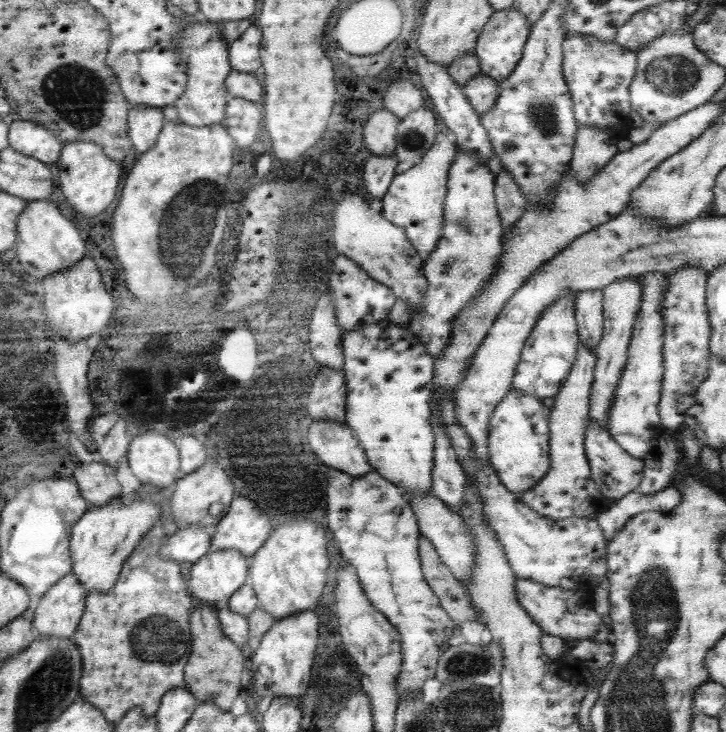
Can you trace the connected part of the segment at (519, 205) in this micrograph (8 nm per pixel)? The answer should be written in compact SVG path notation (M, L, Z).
M504 166L502 172L495 176L494 195L503 232L507 232L522 217L526 201L518 183L508 170L504 170Z

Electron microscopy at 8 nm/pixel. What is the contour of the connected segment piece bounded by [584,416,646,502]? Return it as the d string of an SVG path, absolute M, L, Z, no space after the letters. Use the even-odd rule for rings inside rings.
M590 416L586 419L584 449L591 468L592 480L598 486L600 493L606 496L610 502L617 501L618 498L637 490L644 477L646 460L630 456L612 439L610 431L606 427L602 427L598 421L590 419Z

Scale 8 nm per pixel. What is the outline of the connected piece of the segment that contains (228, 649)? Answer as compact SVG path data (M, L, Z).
M200 602L199 607L194 607L190 614L190 628L192 647L188 666L184 670L185 687L194 694L199 702L214 702L221 712L229 712L232 702L241 692L242 671L246 661L240 650L222 632L218 622L216 604Z

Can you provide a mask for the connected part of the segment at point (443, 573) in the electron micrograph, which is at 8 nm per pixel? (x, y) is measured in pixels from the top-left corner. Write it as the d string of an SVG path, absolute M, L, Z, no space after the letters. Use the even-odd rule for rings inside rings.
M424 542L419 554L426 582L438 597L440 606L446 609L446 614L458 622L471 620L474 608L470 606L470 596L452 571L440 560L434 546Z

